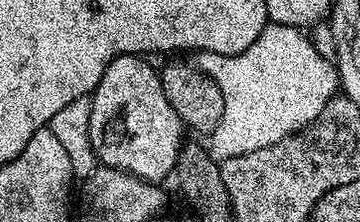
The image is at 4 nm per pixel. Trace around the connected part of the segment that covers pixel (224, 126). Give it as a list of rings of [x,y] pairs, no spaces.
[[[271,22],[264,26],[261,33],[257,36],[257,40],[253,40],[253,44],[249,44],[249,48],[245,48],[245,52],[241,52],[240,54],[212,54],[210,55],[209,62],[211,62],[209,77],[218,86],[219,97],[221,99],[219,123],[214,132],[209,136],[209,153],[216,160],[236,158],[245,152],[253,152],[257,148],[269,148],[273,144],[285,140],[291,134],[296,134],[302,126],[308,126],[313,120],[317,120],[321,108],[325,108],[327,101],[336,97],[337,91],[340,89],[339,71],[336,70],[334,61],[317,52],[317,48],[314,47],[312,39],[298,26],[286,26],[285,24]]]

